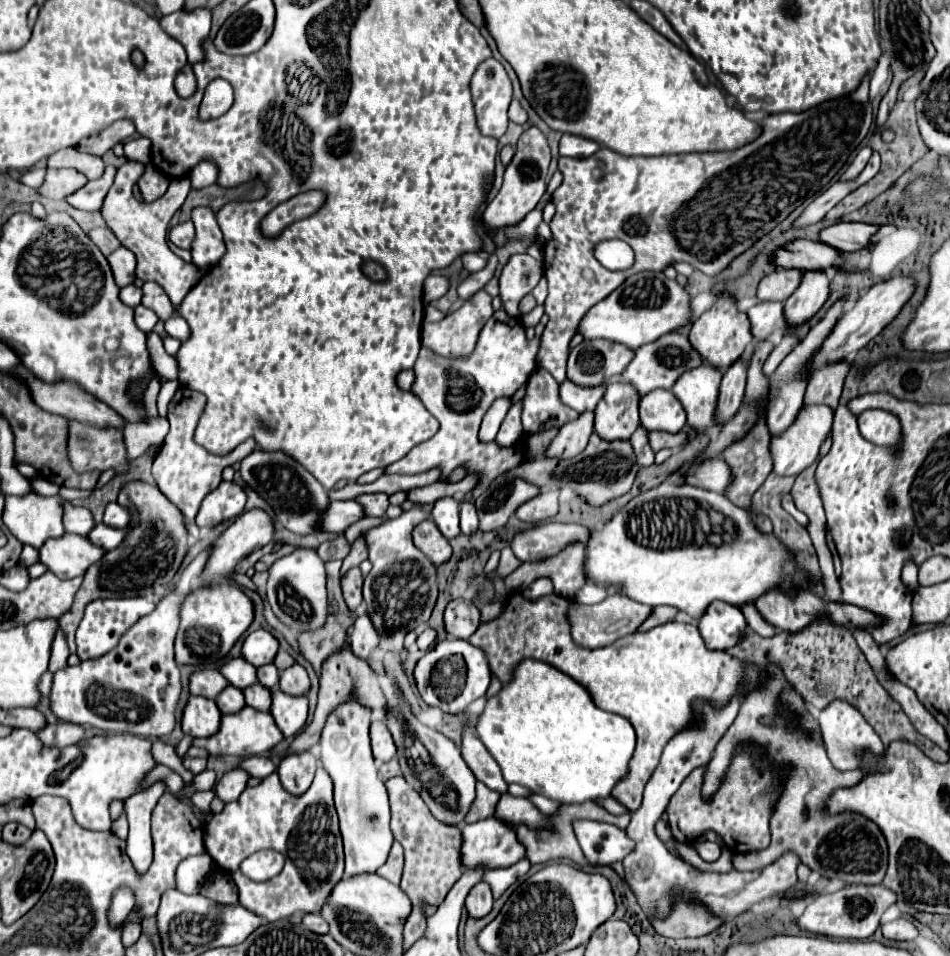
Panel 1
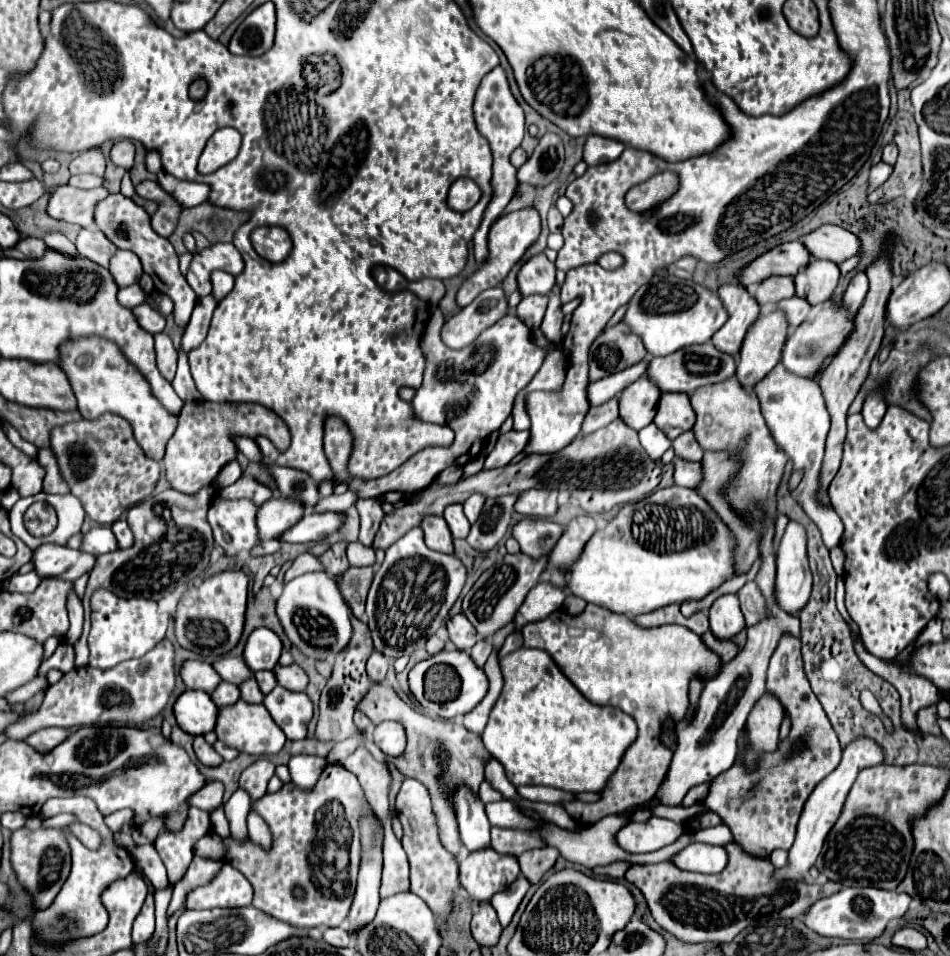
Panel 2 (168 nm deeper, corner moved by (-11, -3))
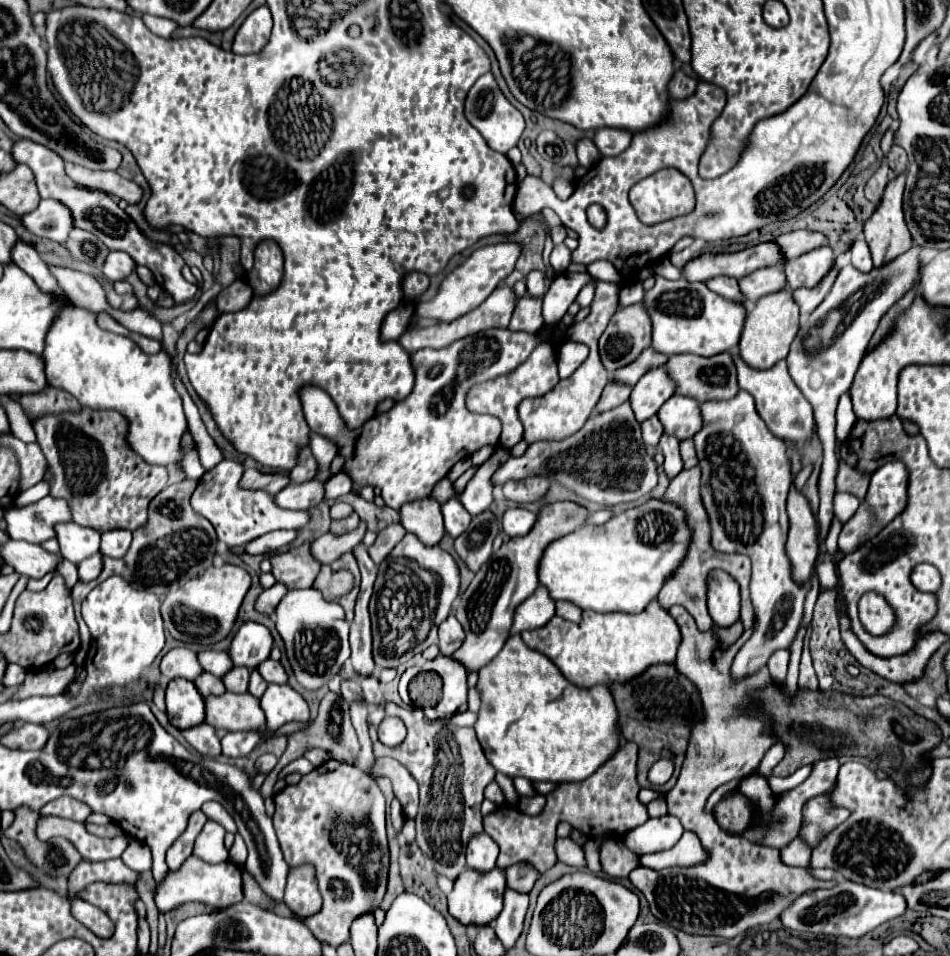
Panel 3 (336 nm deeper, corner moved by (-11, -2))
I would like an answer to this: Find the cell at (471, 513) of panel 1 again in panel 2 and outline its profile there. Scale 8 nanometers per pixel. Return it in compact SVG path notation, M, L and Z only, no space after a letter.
M476 494L476 496L470 496L466 502L464 502L464 514L468 518L470 524L474 524L482 512L482 504L484 504L484 496Z

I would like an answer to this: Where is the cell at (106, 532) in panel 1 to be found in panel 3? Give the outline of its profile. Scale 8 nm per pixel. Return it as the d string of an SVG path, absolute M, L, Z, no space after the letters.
M72 521L58 523L54 527L56 539L60 545L60 555L72 563L80 563L86 557L98 553L100 547L100 533L92 531L90 527L80 527Z

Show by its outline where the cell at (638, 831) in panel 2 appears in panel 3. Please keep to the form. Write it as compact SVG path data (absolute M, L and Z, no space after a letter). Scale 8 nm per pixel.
M664 815L658 819L648 819L644 825L630 831L630 835L624 837L624 843L630 851L636 855L644 853L656 853L670 849L684 833L684 827L678 817Z

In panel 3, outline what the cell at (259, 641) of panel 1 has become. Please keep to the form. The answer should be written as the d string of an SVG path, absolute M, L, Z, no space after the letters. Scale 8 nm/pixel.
M246 621L236 631L230 643L230 659L234 665L244 665L248 669L256 669L264 659L270 657L272 649L270 631L254 621Z

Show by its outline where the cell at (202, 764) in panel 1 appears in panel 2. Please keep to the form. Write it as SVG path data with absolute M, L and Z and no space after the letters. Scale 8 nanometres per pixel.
M202 736L194 738L194 752L196 752L196 758L204 766L218 766L218 764L222 764L222 756L216 754L216 750L210 744L206 744Z

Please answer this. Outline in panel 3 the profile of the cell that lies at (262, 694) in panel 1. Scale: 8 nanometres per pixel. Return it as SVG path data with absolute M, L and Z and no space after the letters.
M232 667L222 677L226 691L232 691L232 693L246 693L248 691L248 679L250 679L250 669L246 669L246 667Z

